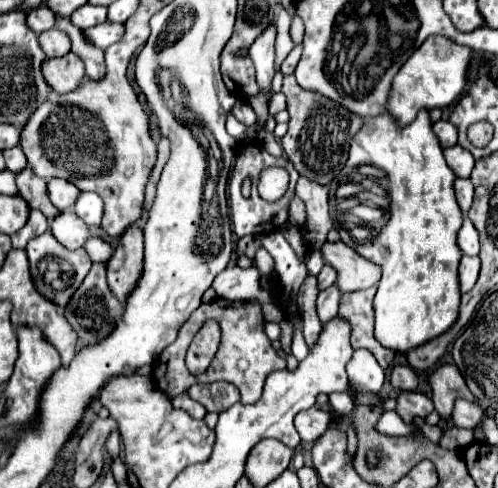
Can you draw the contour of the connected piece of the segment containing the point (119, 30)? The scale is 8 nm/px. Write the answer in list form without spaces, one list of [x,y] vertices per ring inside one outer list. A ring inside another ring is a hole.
[[[104,21],[102,25],[94,25],[94,27],[90,27],[90,29],[84,31],[84,37],[92,45],[96,45],[100,49],[106,49],[112,43],[120,41],[122,35],[124,35],[124,27],[120,23],[110,23],[110,21]]]

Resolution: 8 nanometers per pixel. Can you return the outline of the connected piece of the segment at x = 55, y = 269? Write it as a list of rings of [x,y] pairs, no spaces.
[[[46,231],[28,243],[26,253],[28,253],[28,261],[30,261],[30,275],[32,275],[32,281],[38,289],[38,293],[42,297],[46,297],[48,301],[52,301],[54,305],[58,305],[60,309],[66,309],[66,305],[70,303],[70,297],[74,295],[78,285],[84,281],[86,273],[90,271],[92,263],[90,263],[90,257],[86,255],[86,251],[84,249],[68,251],[50,235],[50,231]]]

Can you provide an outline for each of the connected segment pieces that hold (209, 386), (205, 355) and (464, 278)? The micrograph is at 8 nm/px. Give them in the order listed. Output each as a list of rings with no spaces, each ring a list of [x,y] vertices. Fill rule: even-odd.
[[[226,381],[218,383],[196,383],[188,389],[190,397],[200,401],[208,411],[222,413],[224,409],[232,407],[234,403],[240,401],[240,393],[236,385],[230,385]]]
[[[206,321],[206,325],[198,331],[194,337],[188,355],[186,355],[186,365],[192,375],[200,375],[210,366],[210,361],[218,349],[220,343],[220,329],[216,321]]]
[[[462,257],[460,261],[460,289],[462,293],[468,293],[474,287],[474,281],[478,281],[480,273],[480,257]]]

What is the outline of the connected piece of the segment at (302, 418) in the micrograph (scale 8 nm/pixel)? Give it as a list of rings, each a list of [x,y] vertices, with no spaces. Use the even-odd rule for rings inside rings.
[[[312,407],[308,411],[298,413],[294,423],[296,423],[296,429],[298,429],[302,441],[316,441],[332,425],[332,415]]]

